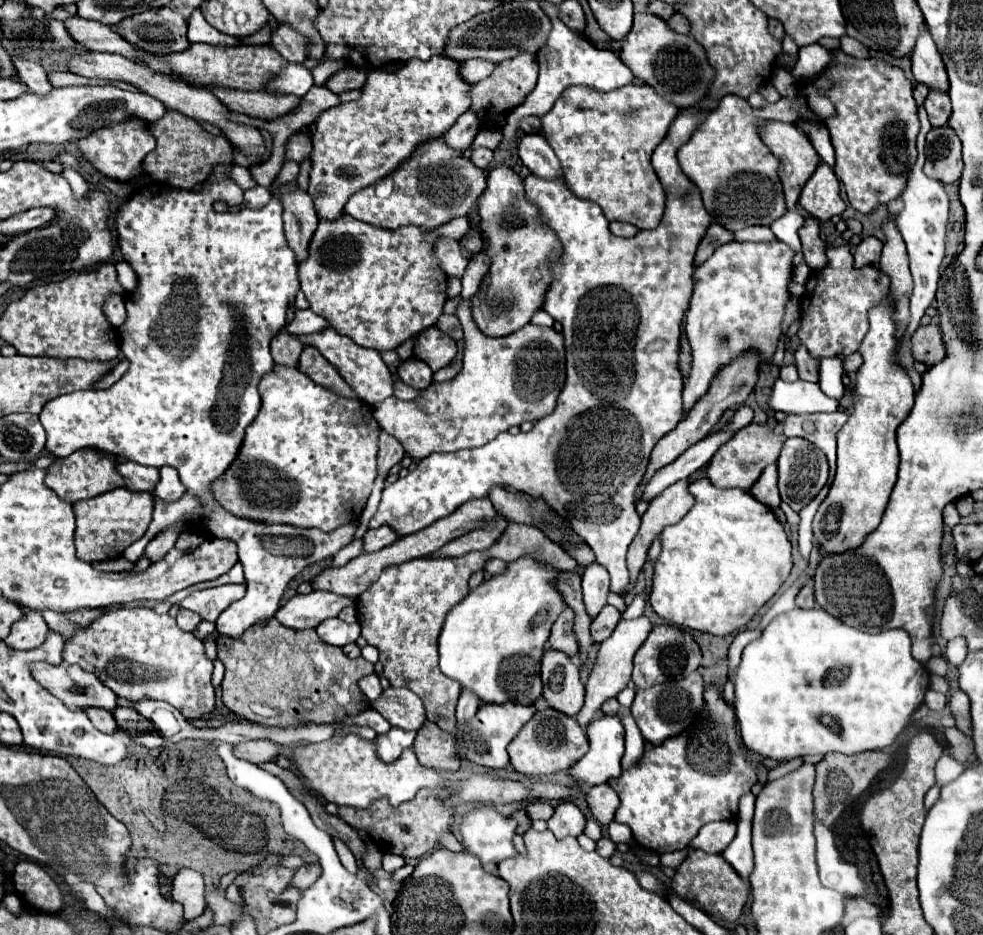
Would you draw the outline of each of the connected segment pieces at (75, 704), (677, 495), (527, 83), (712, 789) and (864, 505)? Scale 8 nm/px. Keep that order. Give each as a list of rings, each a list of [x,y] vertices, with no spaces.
[[[36,663],[32,673],[42,687],[46,687],[72,711],[86,707],[102,707],[112,711],[118,705],[116,695],[96,675],[86,673],[76,665]]]
[[[694,477],[682,479],[682,481],[674,483],[674,485],[670,485],[668,489],[664,489],[648,505],[648,511],[642,515],[640,531],[638,531],[636,539],[632,541],[632,545],[628,549],[628,569],[630,569],[630,579],[632,579],[630,587],[634,585],[638,571],[646,563],[648,547],[652,545],[652,541],[662,533],[664,527],[678,523],[692,509],[694,499],[688,493],[688,487],[690,487],[692,479]]]
[[[520,53],[514,59],[506,59],[506,61],[498,63],[490,77],[482,79],[480,83],[470,85],[470,91],[468,91],[468,97],[472,101],[470,111],[476,113],[476,117],[480,121],[480,127],[482,129],[498,127],[498,121],[502,117],[506,117],[506,113],[510,113],[514,107],[518,107],[532,93],[532,89],[536,85],[536,79],[538,79],[536,55]]]
[[[714,687],[706,689],[704,699],[708,715],[698,719],[692,731],[682,733],[674,739],[666,739],[662,745],[646,743],[640,763],[628,771],[622,771],[620,777],[608,781],[608,785],[620,797],[620,807],[614,821],[628,825],[632,829],[634,841],[658,855],[684,849],[696,837],[698,829],[710,821],[734,819],[738,813],[740,797],[746,795],[756,783],[756,769],[738,743],[734,709],[724,703],[720,691]]]
[[[884,299],[874,309],[870,309],[870,329],[864,335],[864,341],[858,347],[858,353],[862,355],[862,365],[858,373],[854,375],[852,395],[854,395],[854,409],[846,421],[846,425],[838,431],[838,469],[836,477],[830,485],[828,497],[818,507],[818,513],[814,517],[814,541],[822,547],[822,553],[838,553],[846,549],[858,547],[864,537],[874,531],[880,525],[882,513],[888,505],[890,493],[896,483],[898,473],[898,447],[896,447],[896,429],[898,425],[908,417],[912,405],[914,405],[914,389],[912,381],[906,373],[906,369],[896,361],[898,353],[898,339],[896,339],[896,321],[894,321],[894,303],[890,299]]]

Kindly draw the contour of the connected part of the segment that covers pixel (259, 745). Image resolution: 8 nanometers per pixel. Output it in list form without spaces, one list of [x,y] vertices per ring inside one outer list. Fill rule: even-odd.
[[[246,741],[246,743],[240,743],[240,745],[234,745],[234,755],[244,759],[244,761],[250,761],[250,763],[266,763],[266,761],[272,761],[276,755],[280,753],[280,745],[274,743],[274,741]]]

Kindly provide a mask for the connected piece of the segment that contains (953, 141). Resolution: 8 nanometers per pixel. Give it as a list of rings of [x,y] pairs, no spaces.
[[[934,127],[926,135],[924,173],[942,183],[956,183],[962,175],[962,143],[948,127]]]

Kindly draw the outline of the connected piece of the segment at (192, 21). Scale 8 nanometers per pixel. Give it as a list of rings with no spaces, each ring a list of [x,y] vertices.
[[[200,9],[192,11],[188,19],[188,41],[190,43],[210,43],[210,45],[238,45],[236,37],[228,37],[214,27],[210,27]]]

